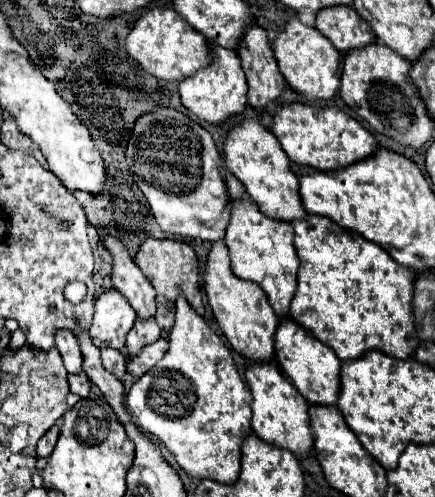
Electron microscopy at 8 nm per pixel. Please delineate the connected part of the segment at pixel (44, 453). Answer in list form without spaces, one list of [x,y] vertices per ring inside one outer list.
[[[55,424],[55,426],[49,428],[49,432],[39,440],[39,444],[37,444],[37,456],[39,456],[39,458],[47,458],[47,456],[53,452],[53,448],[55,448],[57,438],[59,438],[59,426]]]

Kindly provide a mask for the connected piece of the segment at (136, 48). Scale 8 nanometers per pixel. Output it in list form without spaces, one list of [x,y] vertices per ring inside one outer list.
[[[171,8],[147,10],[135,22],[125,44],[127,44],[129,56],[133,56],[133,60],[137,60],[145,72],[169,82],[181,82],[183,78],[189,78],[197,70],[211,64],[209,42]]]

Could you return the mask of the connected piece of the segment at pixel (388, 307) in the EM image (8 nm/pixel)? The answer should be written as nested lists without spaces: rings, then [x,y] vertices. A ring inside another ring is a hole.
[[[309,214],[305,220],[293,222],[295,230],[295,250],[301,260],[299,268],[299,284],[297,292],[291,300],[291,318],[301,324],[313,338],[327,344],[337,352],[337,356],[345,360],[357,360],[365,352],[381,350],[387,356],[409,358],[413,356],[419,340],[415,334],[413,320],[413,284],[415,276],[405,266],[391,260],[391,256],[377,244],[365,240],[357,232],[347,232],[339,228],[333,220],[325,216]]]

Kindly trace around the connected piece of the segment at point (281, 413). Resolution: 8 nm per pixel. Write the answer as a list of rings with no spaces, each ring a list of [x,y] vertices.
[[[275,362],[251,364],[245,372],[245,378],[247,378],[251,394],[253,394],[253,402],[251,402],[253,434],[259,436],[263,442],[269,442],[271,446],[289,450],[297,458],[307,458],[313,448],[307,400],[297,392],[297,388],[287,380],[287,376],[283,376],[283,372],[279,370],[279,366]]]

